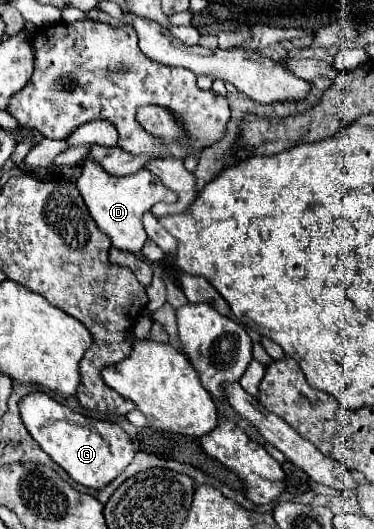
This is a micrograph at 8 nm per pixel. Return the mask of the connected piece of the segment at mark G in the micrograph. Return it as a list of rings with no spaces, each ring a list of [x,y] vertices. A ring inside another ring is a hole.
[[[34,391],[20,401],[20,415],[38,445],[80,485],[88,489],[102,489],[114,481],[134,459],[134,445],[126,433],[110,423],[100,419],[84,417],[60,403],[56,403],[46,393]]]

